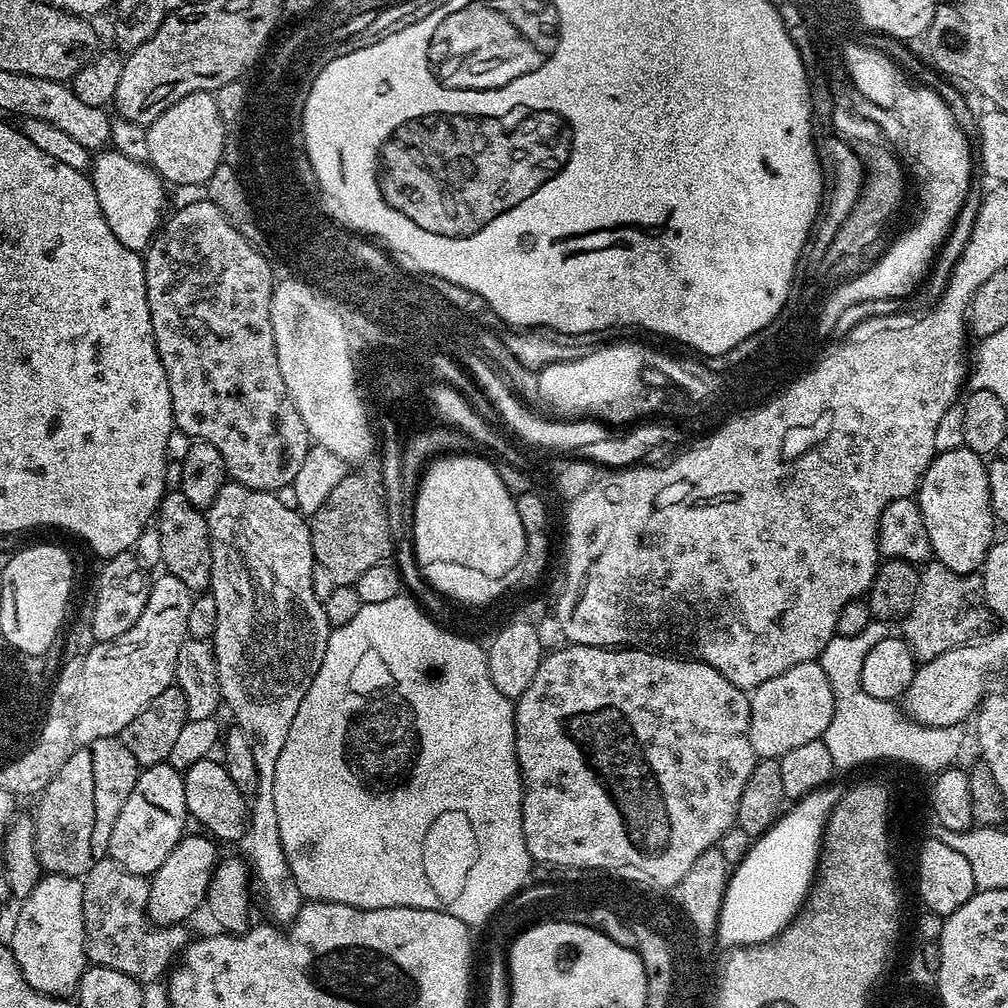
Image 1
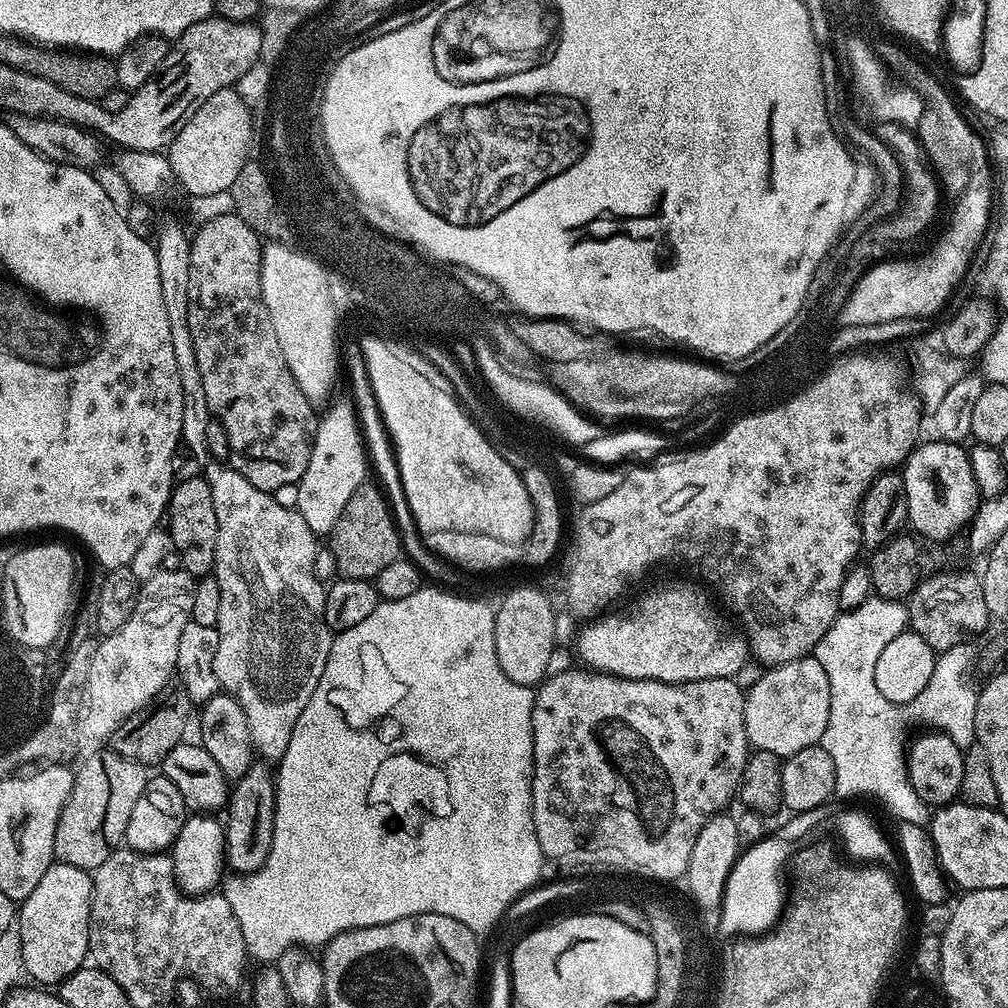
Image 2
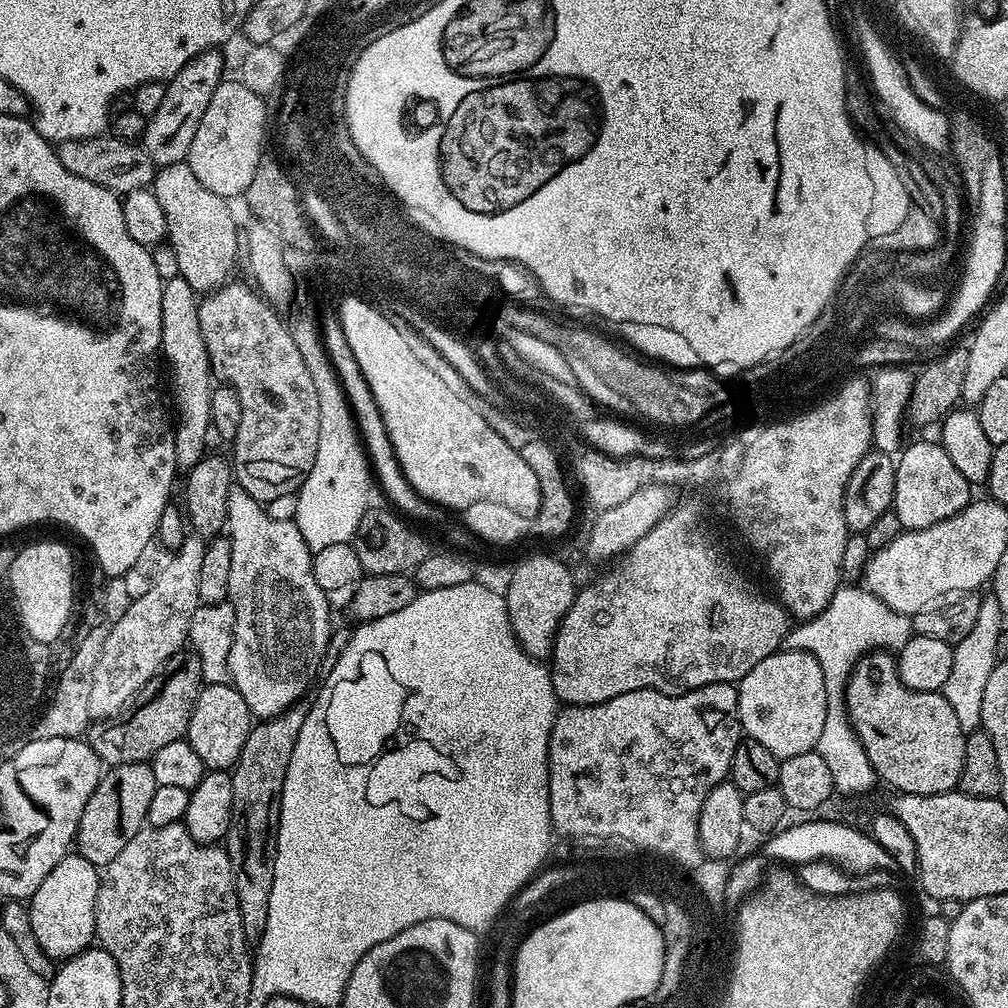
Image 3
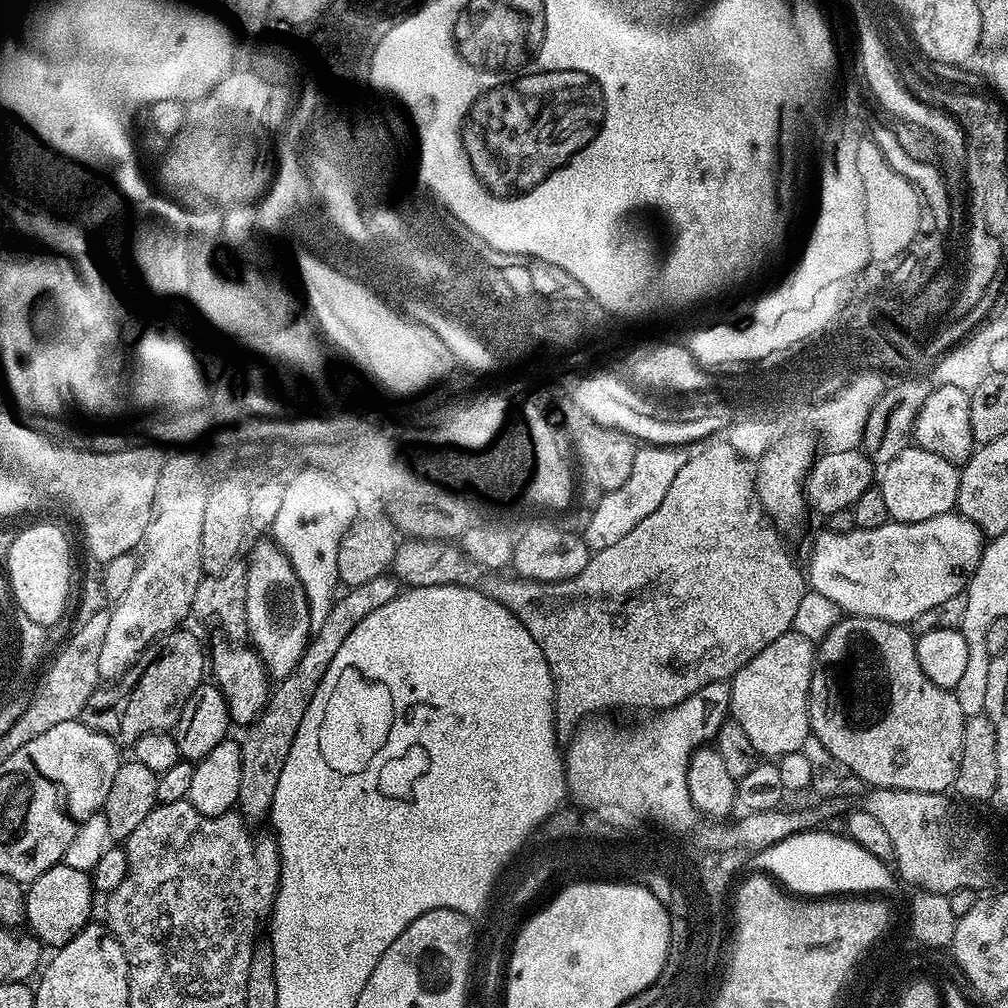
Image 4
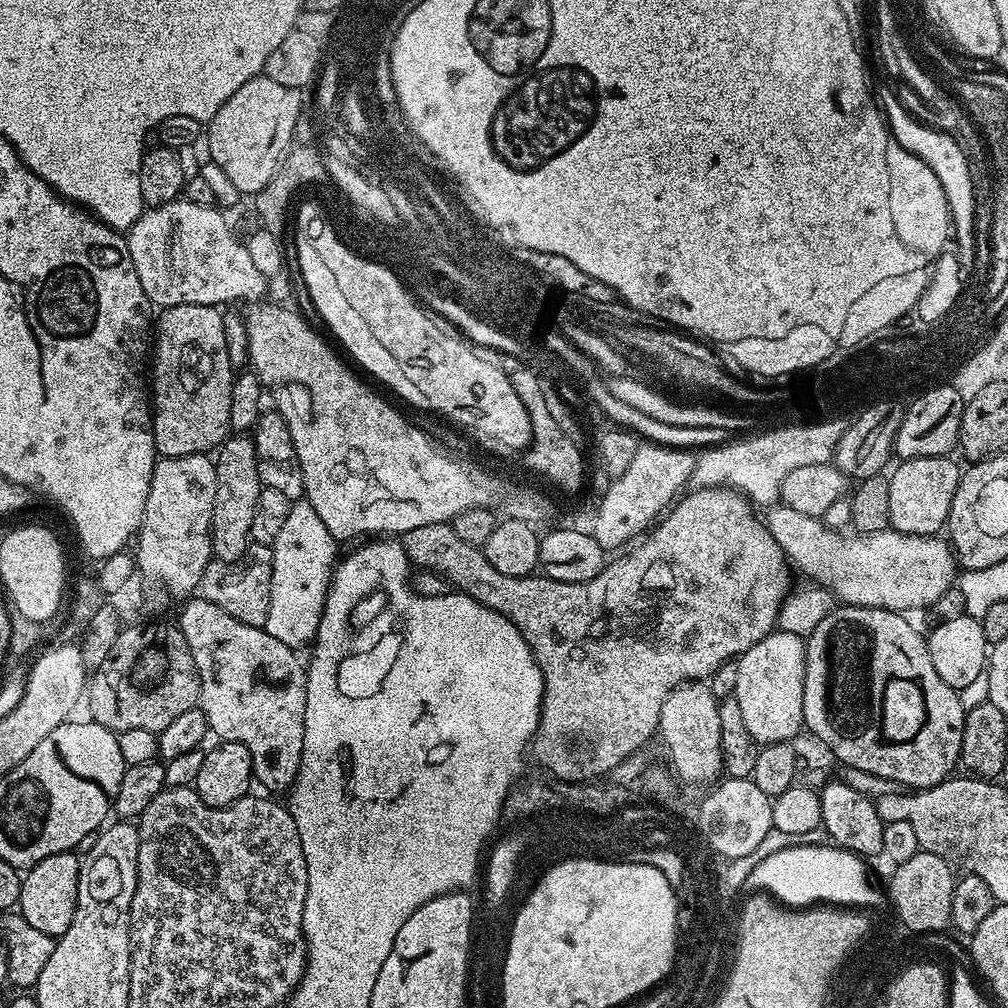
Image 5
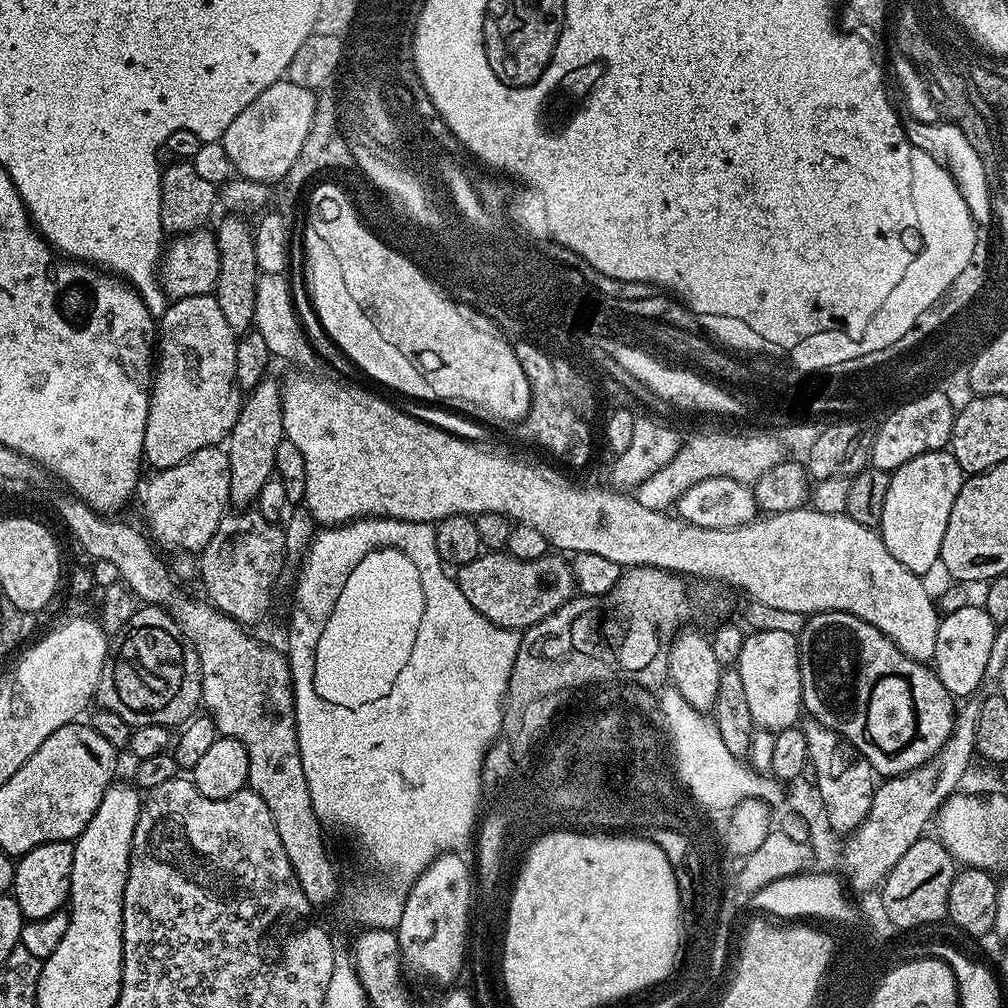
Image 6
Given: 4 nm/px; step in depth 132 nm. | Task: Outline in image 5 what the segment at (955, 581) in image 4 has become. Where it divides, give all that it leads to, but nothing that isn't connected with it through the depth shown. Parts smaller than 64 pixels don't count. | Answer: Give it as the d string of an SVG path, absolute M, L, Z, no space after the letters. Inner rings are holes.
M773 506L767 509L766 523L770 534L774 538L774 542L778 542L778 546L788 557L793 565L796 564L809 576L809 581L815 582L817 585L823 586L832 593L837 601L843 602L848 606L859 606L861 608L888 608L892 612L902 612L905 614L911 613L911 608L924 608L924 610L931 609L932 604L938 599L942 598L942 594L946 594L948 588L953 587L954 581L958 576L958 565L956 558L952 554L952 545L947 539L941 538L939 535L934 536L919 536L918 534L906 534L905 532L898 532L895 530L887 530L880 533L866 533L864 535L851 534L852 536L844 536L843 531L828 528L824 525L823 519L818 516L811 516L810 514L798 514L798 510L790 510L783 506Z

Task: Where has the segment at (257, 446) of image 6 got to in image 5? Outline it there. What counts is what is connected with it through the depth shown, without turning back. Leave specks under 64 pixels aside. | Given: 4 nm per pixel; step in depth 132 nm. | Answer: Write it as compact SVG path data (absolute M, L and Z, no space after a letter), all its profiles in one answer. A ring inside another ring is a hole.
M232 434L215 453L216 489L212 515L212 555L217 560L234 562L248 552L251 527L262 489L258 478L258 458L251 435Z

